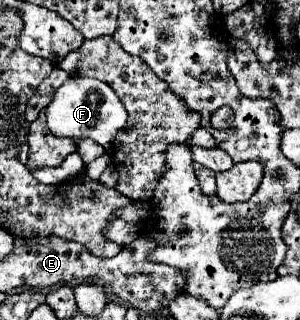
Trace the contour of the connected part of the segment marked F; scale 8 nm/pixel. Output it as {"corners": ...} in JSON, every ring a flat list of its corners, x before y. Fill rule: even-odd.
{"corners":[[71,76,53,96,51,104,47,106,47,128,55,136,71,136,71,138,91,138,111,148,111,142,115,140,115,134,125,126,127,112,113,92,113,88,101,80,95,78,81,78]]}

